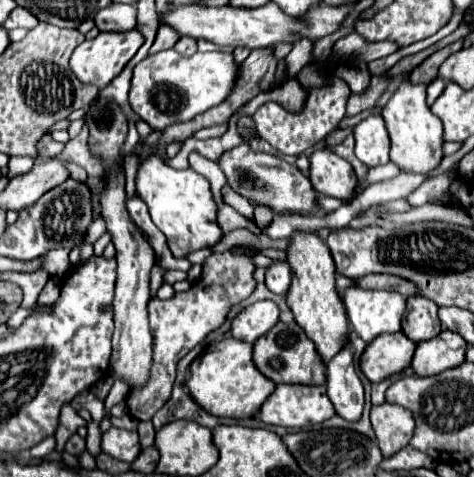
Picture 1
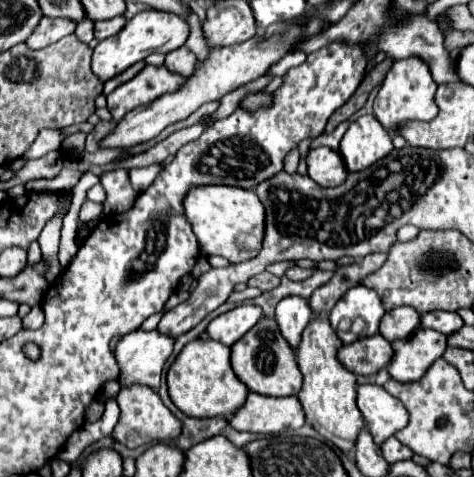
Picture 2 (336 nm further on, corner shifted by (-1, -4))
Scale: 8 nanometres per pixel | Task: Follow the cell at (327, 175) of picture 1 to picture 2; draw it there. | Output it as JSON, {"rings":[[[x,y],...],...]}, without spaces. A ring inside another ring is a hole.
{"rings":[[[326,146],[310,150],[306,162],[308,162],[308,176],[322,188],[334,188],[338,184],[344,184],[348,176],[340,154]]]}

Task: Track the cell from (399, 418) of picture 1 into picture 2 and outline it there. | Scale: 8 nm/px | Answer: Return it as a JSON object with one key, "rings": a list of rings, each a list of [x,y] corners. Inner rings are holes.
{"rings":[[[376,384],[358,386],[358,408],[374,442],[380,446],[408,424],[408,412],[404,404]]]}

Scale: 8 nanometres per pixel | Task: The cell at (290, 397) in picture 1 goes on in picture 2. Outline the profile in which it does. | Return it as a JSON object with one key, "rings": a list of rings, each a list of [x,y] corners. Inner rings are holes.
{"rings":[[[256,392],[248,394],[246,404],[230,418],[232,428],[256,434],[278,434],[282,430],[298,430],[306,424],[298,396],[268,398]]]}

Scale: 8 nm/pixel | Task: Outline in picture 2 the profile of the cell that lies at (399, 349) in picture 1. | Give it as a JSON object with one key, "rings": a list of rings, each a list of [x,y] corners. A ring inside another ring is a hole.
{"rings":[[[380,334],[356,340],[352,344],[344,344],[338,352],[338,360],[356,376],[378,374],[390,364],[392,356],[394,352],[390,342]]]}

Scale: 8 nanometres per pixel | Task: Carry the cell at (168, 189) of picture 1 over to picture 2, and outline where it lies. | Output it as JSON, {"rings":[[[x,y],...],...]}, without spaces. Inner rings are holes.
{"rings":[[[218,184],[190,188],[184,200],[184,216],[190,220],[198,246],[206,256],[218,254],[230,260],[230,264],[238,264],[254,258],[262,248],[264,206],[252,190]]]}

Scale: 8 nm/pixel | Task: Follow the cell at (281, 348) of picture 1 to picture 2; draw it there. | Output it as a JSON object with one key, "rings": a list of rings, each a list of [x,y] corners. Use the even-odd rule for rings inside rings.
{"rings":[[[262,318],[242,340],[232,346],[232,368],[236,376],[252,390],[264,396],[296,396],[302,386],[302,372],[296,364],[296,354],[286,344],[278,324],[272,318]]]}

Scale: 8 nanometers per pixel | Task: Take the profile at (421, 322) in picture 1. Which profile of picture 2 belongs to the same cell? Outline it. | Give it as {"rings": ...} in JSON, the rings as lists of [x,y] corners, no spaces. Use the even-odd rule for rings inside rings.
{"rings":[[[402,306],[402,308],[394,308],[384,314],[380,322],[380,334],[386,340],[394,342],[398,338],[410,336],[410,332],[416,332],[418,326],[420,326],[418,312],[414,312],[412,306]]]}

